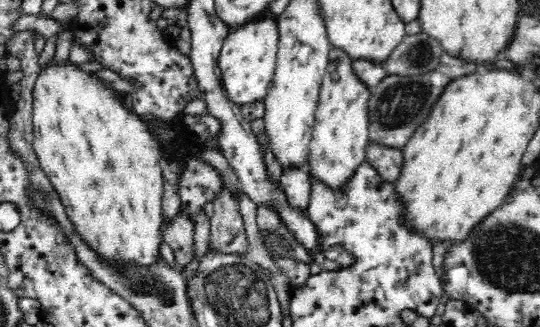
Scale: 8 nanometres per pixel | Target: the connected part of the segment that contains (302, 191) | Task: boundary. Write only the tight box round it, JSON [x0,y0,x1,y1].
[279,165,310,211]

